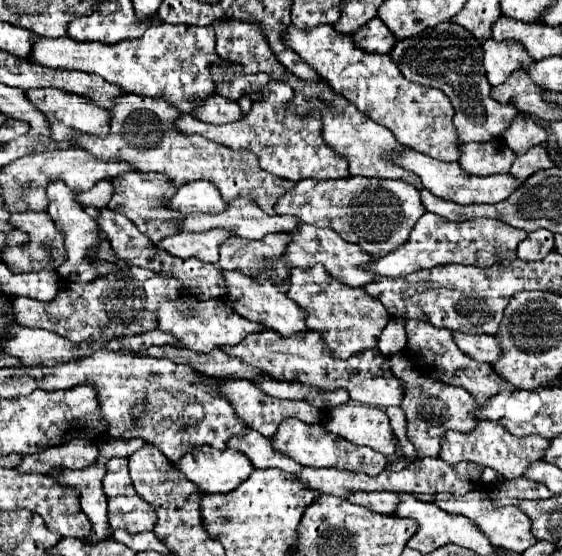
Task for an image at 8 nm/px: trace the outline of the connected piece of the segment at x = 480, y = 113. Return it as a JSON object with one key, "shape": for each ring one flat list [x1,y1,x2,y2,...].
{"shape":[[442,22,436,28,428,28,418,36,410,36,400,40,390,52,394,62,402,62,402,68,418,68,418,84,428,84,432,88,440,88,452,102,456,116,454,126,460,134,462,142,488,142,510,126,514,116,518,114,512,104,500,104,492,100,492,86,484,76,484,50,480,48,480,40,476,40,466,28,454,22]]}

